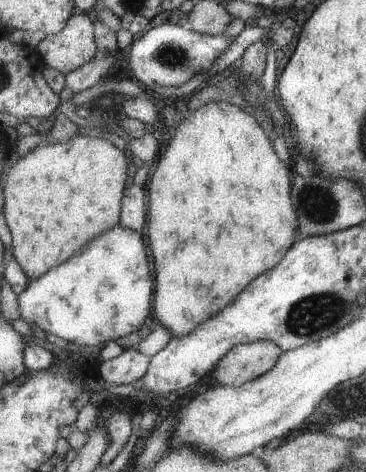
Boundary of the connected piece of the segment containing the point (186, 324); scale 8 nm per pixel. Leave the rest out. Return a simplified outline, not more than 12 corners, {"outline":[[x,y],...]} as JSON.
{"outline":[[228,102],[149,188],[155,314],[189,336],[301,239],[294,171]]}

